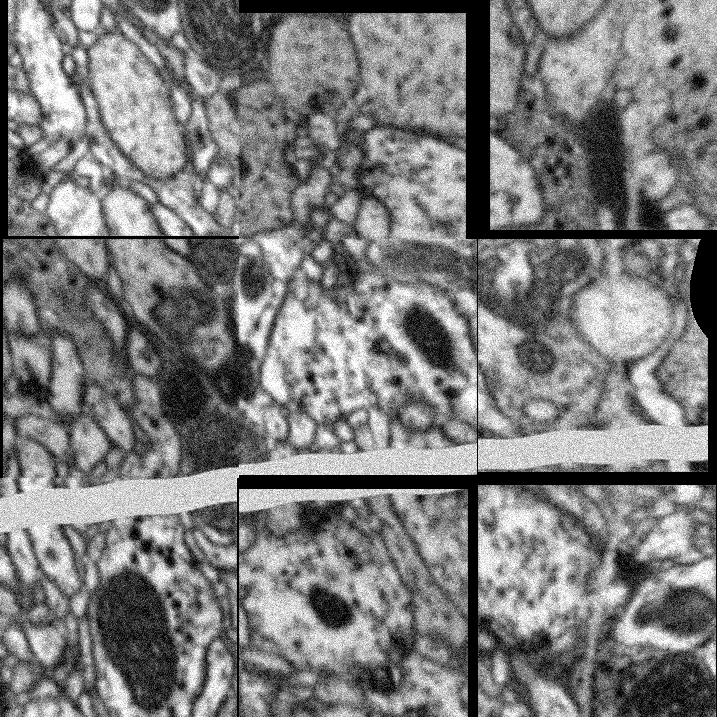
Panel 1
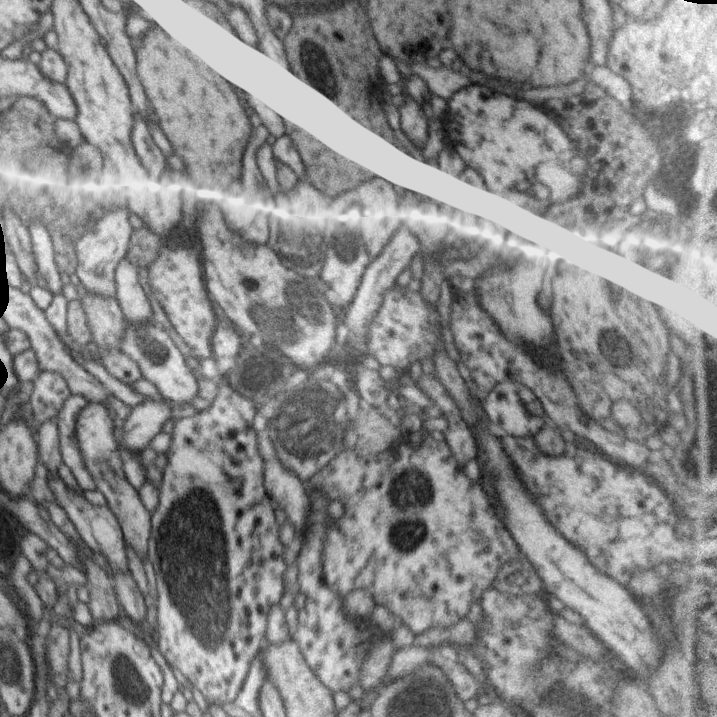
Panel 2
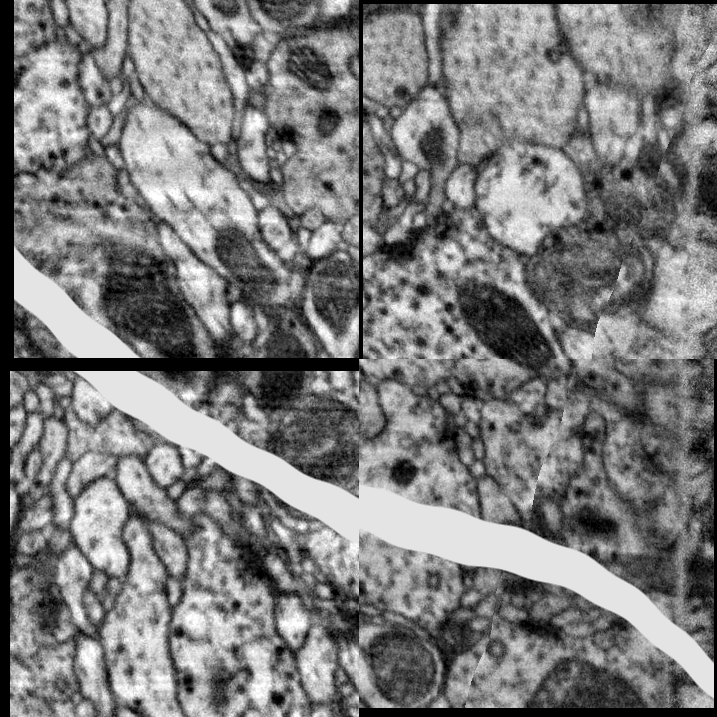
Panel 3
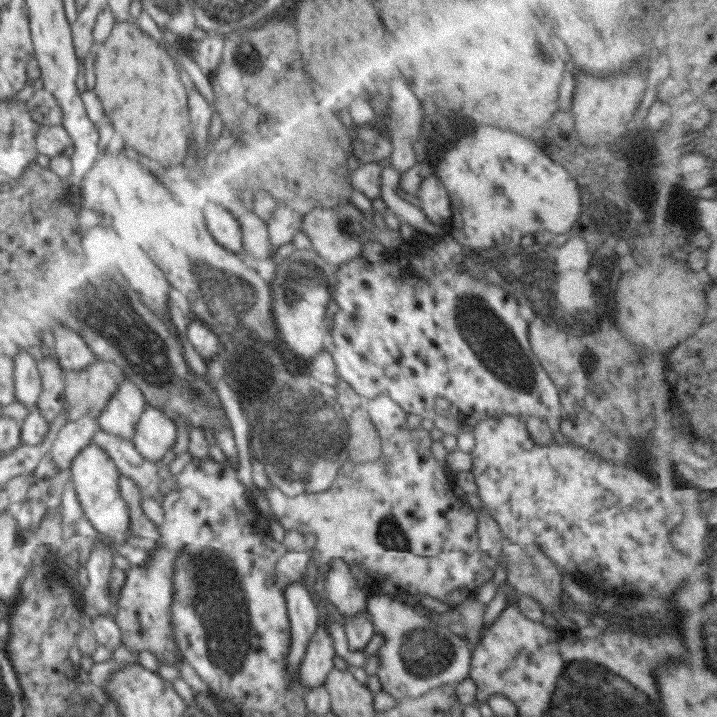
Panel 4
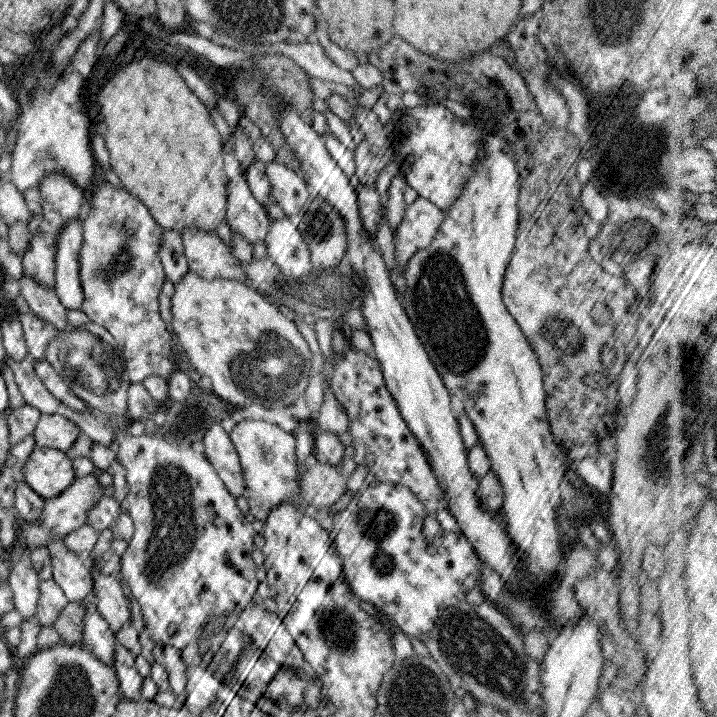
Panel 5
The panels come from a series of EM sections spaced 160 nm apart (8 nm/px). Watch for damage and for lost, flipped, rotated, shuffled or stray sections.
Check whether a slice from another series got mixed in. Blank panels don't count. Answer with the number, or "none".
none

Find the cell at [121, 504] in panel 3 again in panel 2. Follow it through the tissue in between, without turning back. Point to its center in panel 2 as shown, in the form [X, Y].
[100, 449]

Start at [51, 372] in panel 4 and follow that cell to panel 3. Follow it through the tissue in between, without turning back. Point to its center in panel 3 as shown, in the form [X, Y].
[53, 443]

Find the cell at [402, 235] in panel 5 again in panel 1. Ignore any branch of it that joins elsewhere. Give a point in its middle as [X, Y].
[373, 223]

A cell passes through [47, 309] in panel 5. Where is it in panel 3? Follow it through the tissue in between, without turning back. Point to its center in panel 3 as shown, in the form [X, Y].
[116, 435]

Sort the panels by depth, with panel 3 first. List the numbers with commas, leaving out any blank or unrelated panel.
3, 4, 1, 2, 5

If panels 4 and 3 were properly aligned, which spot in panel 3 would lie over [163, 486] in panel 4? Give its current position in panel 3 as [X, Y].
[160, 527]

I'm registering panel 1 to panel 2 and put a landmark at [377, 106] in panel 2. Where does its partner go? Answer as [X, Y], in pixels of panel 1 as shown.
[278, 171]

